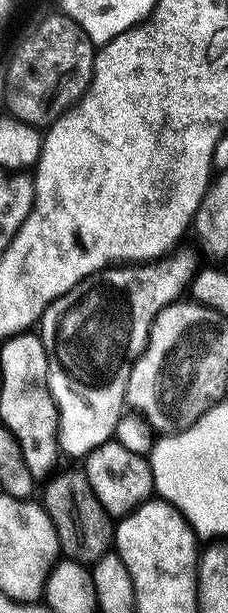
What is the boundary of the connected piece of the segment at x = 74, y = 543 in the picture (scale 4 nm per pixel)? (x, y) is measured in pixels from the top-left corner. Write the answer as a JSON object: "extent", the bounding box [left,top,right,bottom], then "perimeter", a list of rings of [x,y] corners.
{"extent":[40,469,115,564],"perimeter":[[[81,469],[61,470],[49,479],[51,482],[43,490],[41,487],[40,501],[56,530],[59,551],[71,562],[93,564],[100,556],[111,553],[115,523],[104,512],[100,500],[96,500],[96,492],[92,492],[92,484],[88,484]]]}

